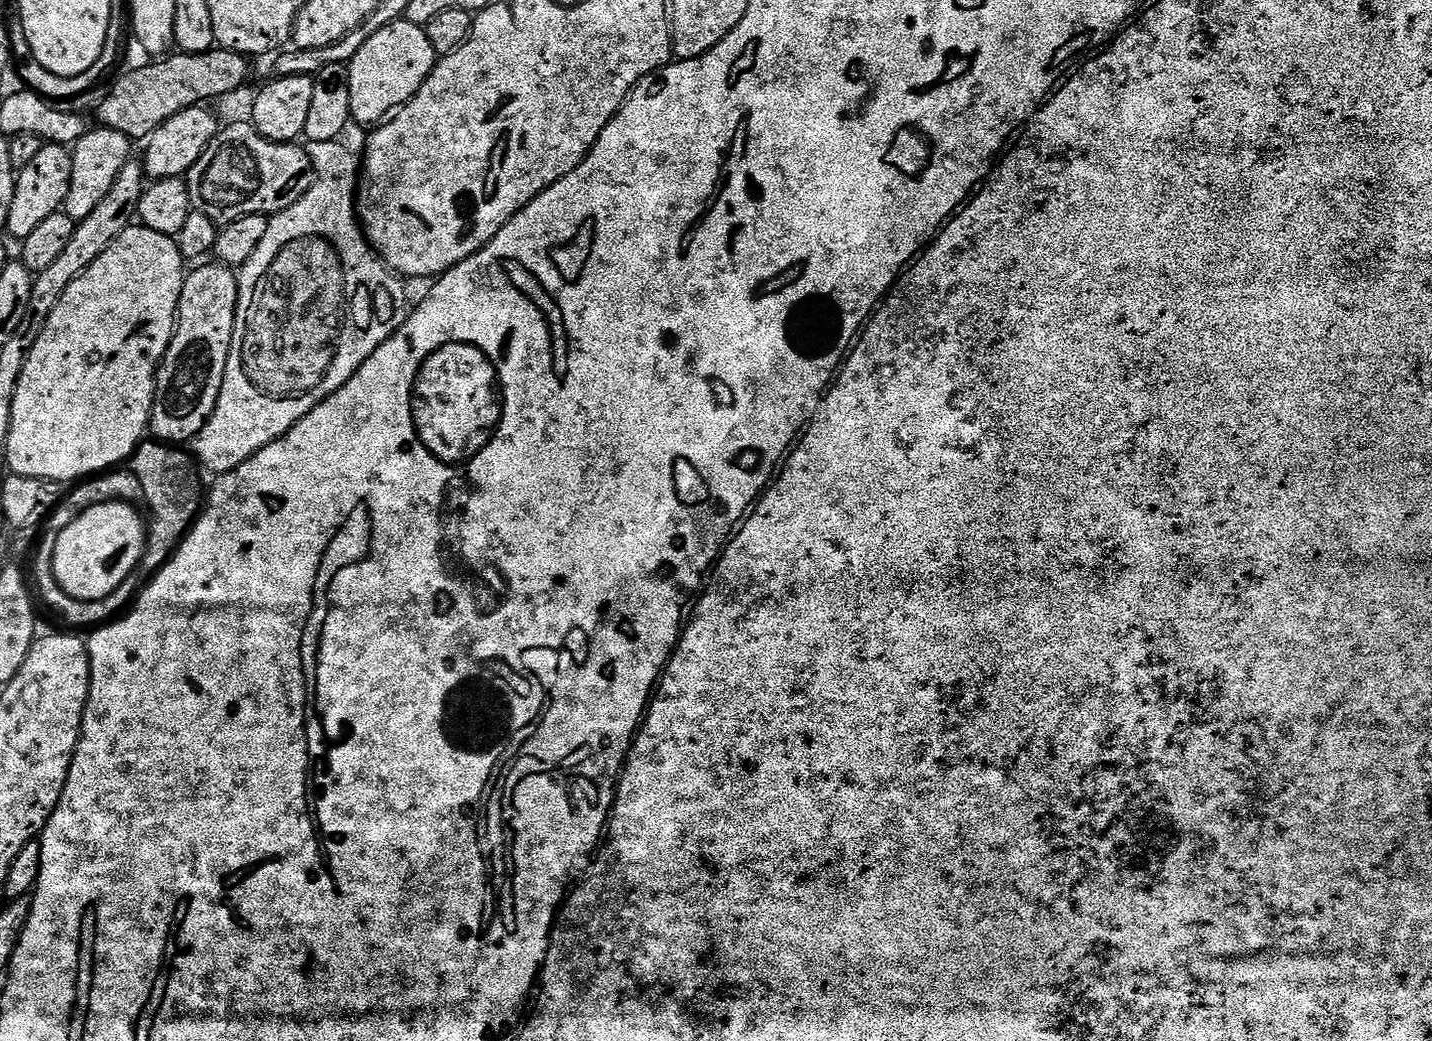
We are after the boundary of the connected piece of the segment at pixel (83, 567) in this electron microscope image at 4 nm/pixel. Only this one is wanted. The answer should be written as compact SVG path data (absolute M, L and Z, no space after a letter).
M128 502L94 506L86 510L86 514L70 522L70 526L60 529L57 546L54 549L54 574L70 599L93 601L105 599L112 591L118 590L128 576L139 569L140 560L147 546L149 529L146 527L145 517L140 517L132 508L135 507Z

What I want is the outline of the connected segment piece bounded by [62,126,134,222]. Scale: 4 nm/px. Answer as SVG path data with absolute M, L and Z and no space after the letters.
M96 126L89 130L71 149L72 173L70 174L70 190L66 194L66 202L62 211L74 221L90 218L90 213L110 194L110 186L114 186L114 178L118 178L122 166L133 155L133 141L118 130L110 130Z

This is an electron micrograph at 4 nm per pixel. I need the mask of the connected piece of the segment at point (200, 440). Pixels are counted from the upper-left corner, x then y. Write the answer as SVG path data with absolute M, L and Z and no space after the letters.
M334 140L308 144L307 150L308 157L312 159L312 165L316 171L316 180L310 186L310 190L306 190L303 198L294 202L294 206L277 212L269 219L268 229L266 235L262 237L262 242L258 242L254 254L250 254L247 262L239 265L238 268L240 293L238 294L234 334L226 362L222 390L218 394L218 402L214 406L206 426L202 426L200 433L190 442L191 451L194 453L199 467L204 470L209 468L212 474L223 474L242 466L242 462L249 460L255 452L262 450L270 442L282 438L299 420L306 418L306 414L310 414L310 410L314 410L314 406L318 406L326 398L330 398L330 394L337 392L360 369L362 362L366 362L366 358L370 358L370 354L374 354L374 350L378 350L378 346L382 346L382 342L386 342L404 325L410 311L408 296L404 293L405 281L385 265L376 249L368 243L358 219L358 185L362 180L361 157L357 153L355 156L344 145L344 142Z

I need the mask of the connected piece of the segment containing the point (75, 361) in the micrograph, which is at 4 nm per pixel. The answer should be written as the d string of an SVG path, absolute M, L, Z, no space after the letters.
M143 226L127 228L62 294L58 306L54 306L54 314L44 323L42 334L38 334L38 342L34 342L34 350L26 358L26 366L22 366L22 378L18 378L18 394L14 394L14 414L10 422L10 442L8 443L8 466L17 476L29 476L39 480L55 480L79 482L91 478L105 470L115 469L129 459L138 445L145 439L152 418L152 403L156 393L156 371L164 360L166 350L176 331L176 318L180 311L180 295L186 275L186 261L180 255L173 237L158 234L158 230L150 230Z

